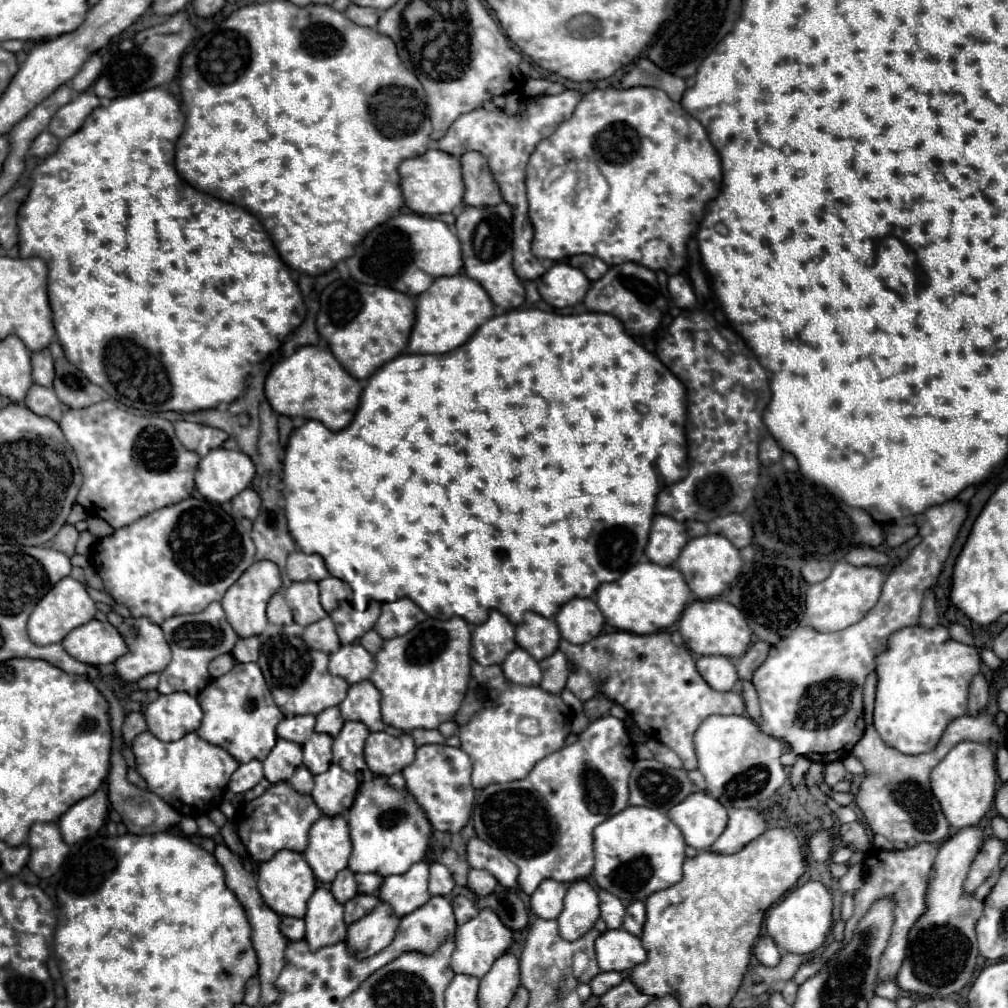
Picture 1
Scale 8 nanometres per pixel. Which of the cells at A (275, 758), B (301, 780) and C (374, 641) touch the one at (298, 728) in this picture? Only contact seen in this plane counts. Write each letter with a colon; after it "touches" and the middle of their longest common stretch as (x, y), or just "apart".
A: touches (290, 740)
B: apart
C: apart

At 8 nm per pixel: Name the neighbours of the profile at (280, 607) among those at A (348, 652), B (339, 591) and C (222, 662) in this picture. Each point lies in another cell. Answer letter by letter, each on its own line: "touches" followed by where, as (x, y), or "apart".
A: apart
B: apart
C: apart

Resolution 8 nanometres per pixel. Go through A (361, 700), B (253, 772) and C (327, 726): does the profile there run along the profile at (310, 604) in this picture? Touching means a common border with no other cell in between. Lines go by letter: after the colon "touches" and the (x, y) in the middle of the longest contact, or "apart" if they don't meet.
A: apart
B: apart
C: apart

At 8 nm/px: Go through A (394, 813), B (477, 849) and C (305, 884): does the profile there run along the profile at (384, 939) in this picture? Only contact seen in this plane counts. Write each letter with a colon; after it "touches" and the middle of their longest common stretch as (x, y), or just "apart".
A: apart
B: apart
C: apart

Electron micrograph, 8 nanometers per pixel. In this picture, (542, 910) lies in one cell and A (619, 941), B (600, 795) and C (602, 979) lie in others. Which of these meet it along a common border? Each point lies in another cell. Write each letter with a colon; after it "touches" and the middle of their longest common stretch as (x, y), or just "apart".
A: apart
B: touches (549, 878)
C: apart

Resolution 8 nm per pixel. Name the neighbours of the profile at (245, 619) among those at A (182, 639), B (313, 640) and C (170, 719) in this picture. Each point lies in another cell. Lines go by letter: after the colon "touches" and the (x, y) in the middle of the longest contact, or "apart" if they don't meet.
A: touches (228, 621)
B: apart
C: apart

